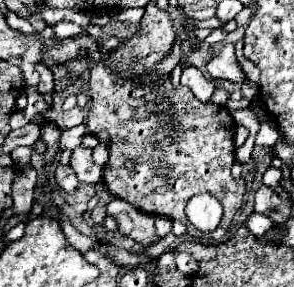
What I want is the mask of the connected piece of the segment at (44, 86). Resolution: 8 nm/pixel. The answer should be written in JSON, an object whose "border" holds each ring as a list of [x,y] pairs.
{"border":[[[39,65],[39,75],[41,75],[41,81],[39,81],[39,91],[45,95],[45,101],[47,105],[53,103],[53,89],[55,89],[55,83],[53,83],[53,73],[45,67],[45,65]]]}

